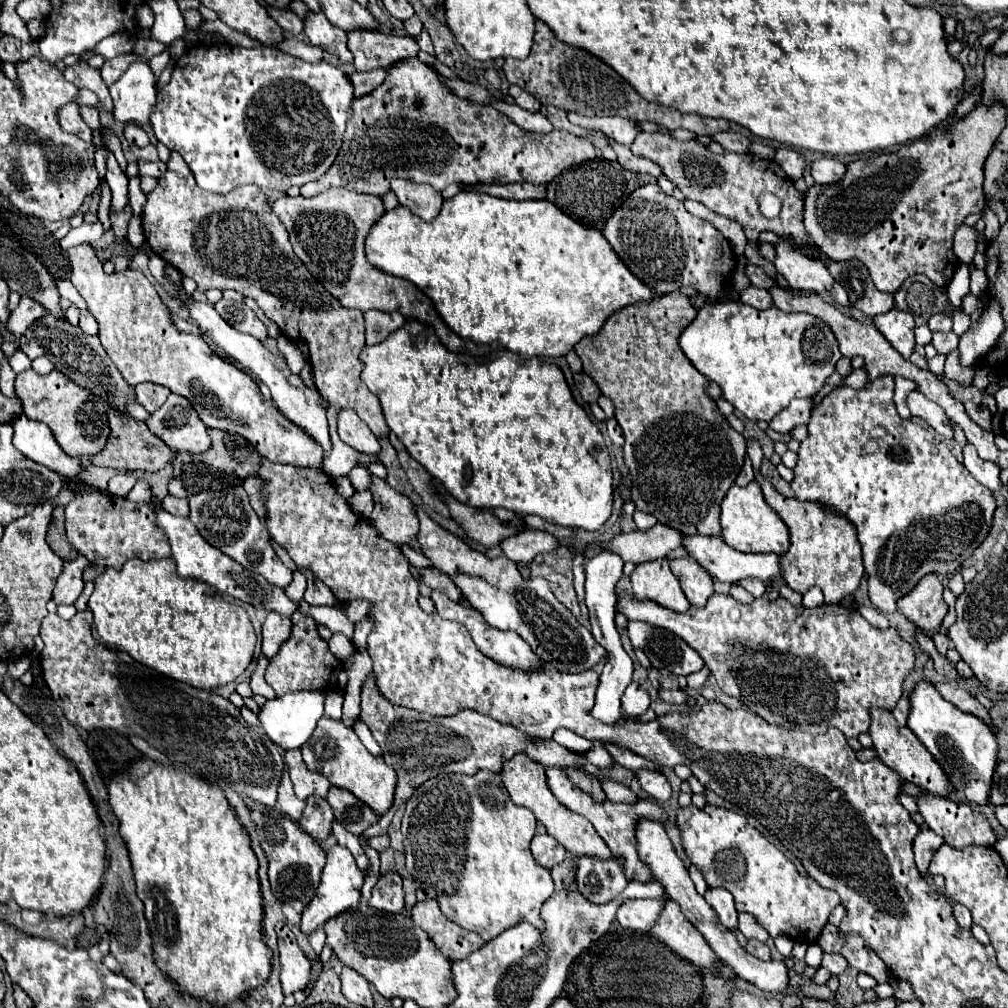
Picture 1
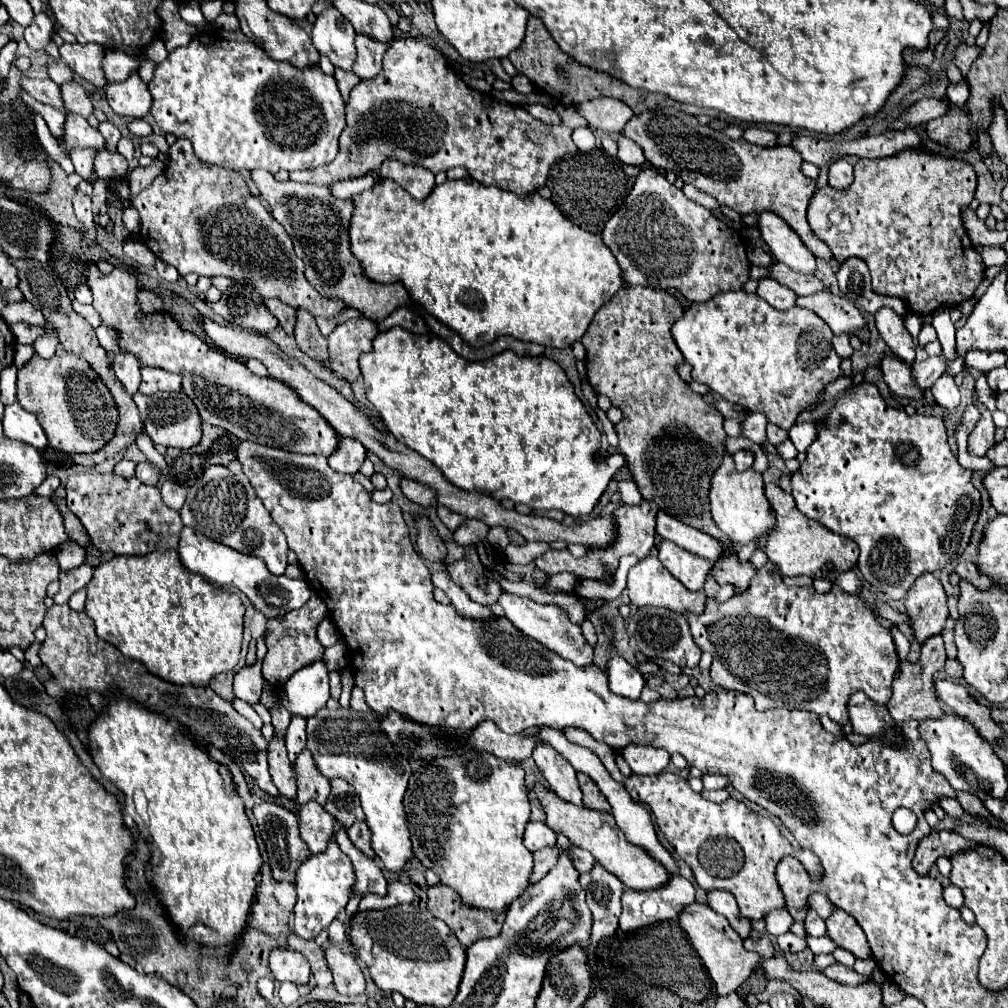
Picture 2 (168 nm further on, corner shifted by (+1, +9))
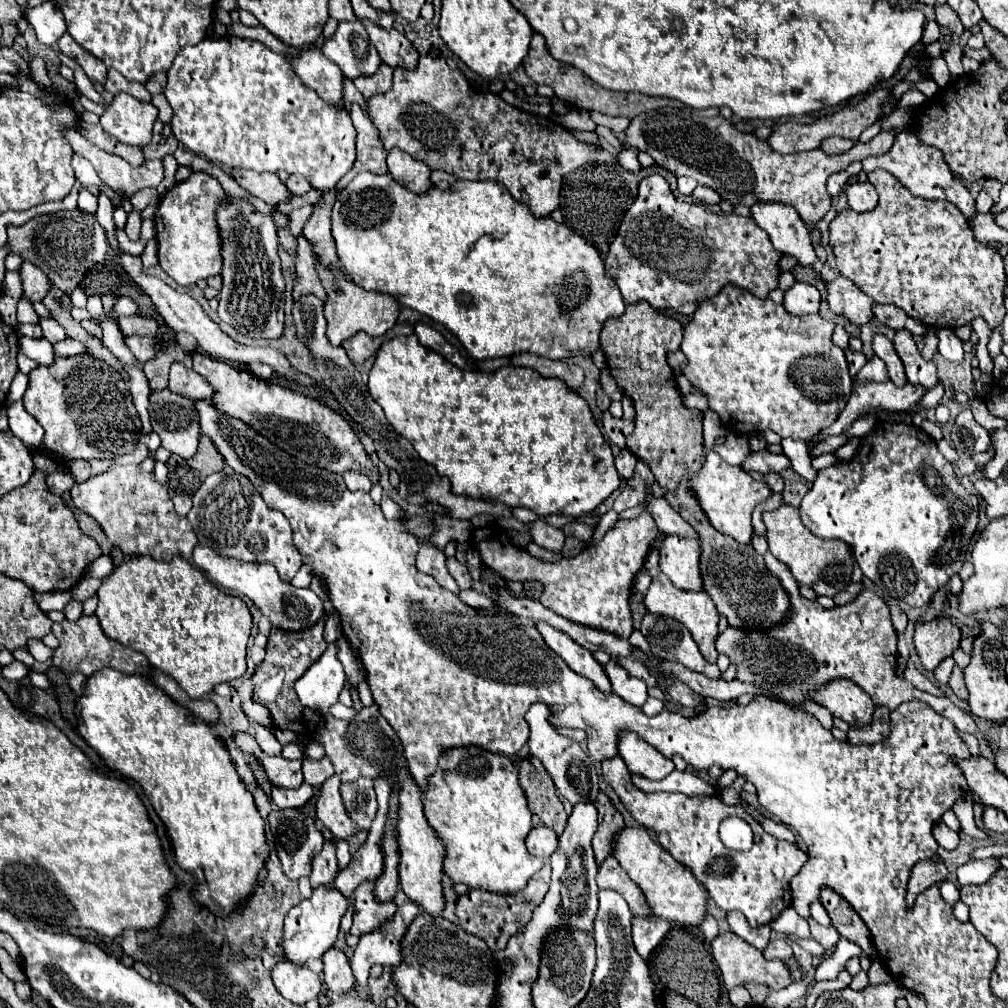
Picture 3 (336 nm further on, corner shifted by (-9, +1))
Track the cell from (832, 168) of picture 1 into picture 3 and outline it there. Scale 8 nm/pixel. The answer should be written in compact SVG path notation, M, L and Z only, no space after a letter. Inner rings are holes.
M854 182L854 184L846 184L844 188L846 196L848 196L848 206L856 212L866 212L872 210L878 202L878 194L874 190L874 186L870 182Z

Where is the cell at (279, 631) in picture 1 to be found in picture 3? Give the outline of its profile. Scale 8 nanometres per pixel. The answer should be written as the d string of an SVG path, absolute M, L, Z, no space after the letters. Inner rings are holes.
M250 700L248 704L242 704L242 710L244 714L248 716L248 720L252 722L258 722L258 724L264 724L264 726L272 726L272 716L270 716L270 710L254 700Z

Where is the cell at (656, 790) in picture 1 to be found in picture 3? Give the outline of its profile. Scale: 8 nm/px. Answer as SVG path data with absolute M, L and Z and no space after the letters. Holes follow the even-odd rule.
M622 732L618 746L618 754L624 758L632 774L662 780L674 770L674 762L670 758L666 758L662 752L656 752L656 748L648 746L634 732Z

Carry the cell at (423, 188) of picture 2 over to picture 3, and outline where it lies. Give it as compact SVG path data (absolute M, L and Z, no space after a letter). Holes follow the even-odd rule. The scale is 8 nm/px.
M398 148L390 150L388 154L388 172L394 180L398 180L402 186L412 190L414 194L428 192L432 188L430 182L430 168L426 164L420 164L406 152L400 152Z

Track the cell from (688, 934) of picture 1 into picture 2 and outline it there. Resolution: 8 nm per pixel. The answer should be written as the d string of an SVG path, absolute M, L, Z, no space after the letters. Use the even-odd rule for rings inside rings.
M698 902L690 904L680 916L680 926L690 936L692 946L698 952L698 956L702 958L704 966L708 968L708 972L716 984L716 992L720 996L738 990L750 978L750 974L758 968L760 956L754 952L748 952L742 946L742 938L730 928L728 920L724 916L716 914L712 908L698 904Z

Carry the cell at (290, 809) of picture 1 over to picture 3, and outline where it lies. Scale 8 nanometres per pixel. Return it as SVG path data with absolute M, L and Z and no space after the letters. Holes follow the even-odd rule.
M260 756L268 780L282 788L300 788L304 782L302 760L286 760L280 756Z

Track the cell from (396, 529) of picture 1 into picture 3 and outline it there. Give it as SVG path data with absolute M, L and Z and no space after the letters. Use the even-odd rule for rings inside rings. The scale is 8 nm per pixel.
M448 558L448 572L452 574L452 578L458 582L458 586L462 588L462 590L468 590L470 588L470 572L468 572L468 568L462 564L462 562L458 562L456 558Z

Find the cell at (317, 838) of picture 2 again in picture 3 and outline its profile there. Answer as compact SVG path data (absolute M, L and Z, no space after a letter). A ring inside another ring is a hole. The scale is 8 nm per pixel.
M326 840L322 852L312 862L312 874L310 874L312 888L330 886L336 872L338 872L338 868L336 868L336 840Z

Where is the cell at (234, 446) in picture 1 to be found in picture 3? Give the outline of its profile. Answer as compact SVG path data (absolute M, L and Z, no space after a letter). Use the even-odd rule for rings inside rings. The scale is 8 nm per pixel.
M200 436L200 446L194 458L180 458L170 456L166 462L170 474L168 474L168 488L174 494L194 494L196 488L214 472L224 470L224 458L216 452L216 446L212 446L212 440L208 436Z

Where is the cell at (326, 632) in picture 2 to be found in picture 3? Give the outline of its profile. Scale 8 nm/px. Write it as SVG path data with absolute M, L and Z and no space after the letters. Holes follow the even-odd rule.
M332 642L328 644L326 652L296 682L296 692L302 706L316 710L320 716L326 716L328 710L338 702L342 688L344 670L336 656L336 642Z

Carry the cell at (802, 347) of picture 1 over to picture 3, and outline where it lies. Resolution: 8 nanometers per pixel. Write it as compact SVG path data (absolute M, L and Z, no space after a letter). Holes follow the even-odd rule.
M724 286L720 294L716 294L712 300L706 300L704 304L698 306L698 310L694 312L692 320L684 326L684 340L680 350L684 352L684 356L688 358L688 364L682 368L682 374L708 396L708 404L712 410L716 410L722 416L722 424L724 428L728 428L730 432L740 432L740 434L756 434L756 432L764 432L764 430L772 430L776 432L780 438L812 438L814 434L818 434L818 430L828 428L838 414L844 410L848 396L852 392L852 378L848 374L848 362L844 356L844 350L840 350L834 342L832 342L832 332L834 332L834 324L830 320L824 320L820 314L806 314L806 316L790 316L782 304L774 304L772 300L760 300L756 296L752 296L750 292L736 288L736 286Z

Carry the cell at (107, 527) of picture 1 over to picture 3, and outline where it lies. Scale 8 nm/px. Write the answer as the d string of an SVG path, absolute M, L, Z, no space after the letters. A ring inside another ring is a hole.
M114 464L108 472L82 484L74 484L70 494L76 508L92 516L108 540L126 556L148 554L154 560L164 562L172 560L174 556L190 560L196 546L196 534L192 532L188 520L174 512L166 486L158 484L152 474L142 472L138 466Z

